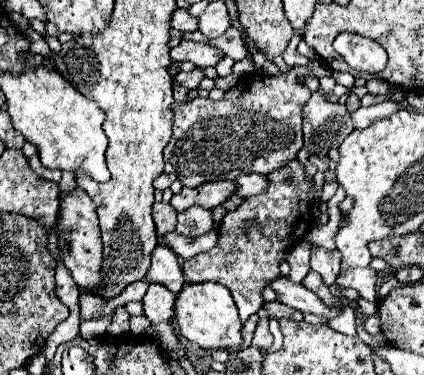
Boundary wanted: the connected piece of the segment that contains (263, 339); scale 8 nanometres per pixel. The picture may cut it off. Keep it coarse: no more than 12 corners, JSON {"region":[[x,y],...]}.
{"region":[[269,318],[257,322],[253,346],[263,354],[273,344],[269,332]]}

